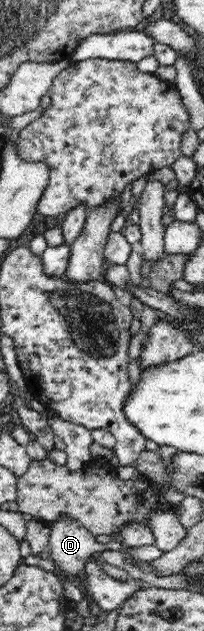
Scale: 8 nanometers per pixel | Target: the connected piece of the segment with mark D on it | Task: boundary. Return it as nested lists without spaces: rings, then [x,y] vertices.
[[[64,516],[51,524],[49,557],[74,580],[83,578],[84,564],[94,553],[112,549],[112,543],[99,543],[80,522]]]

